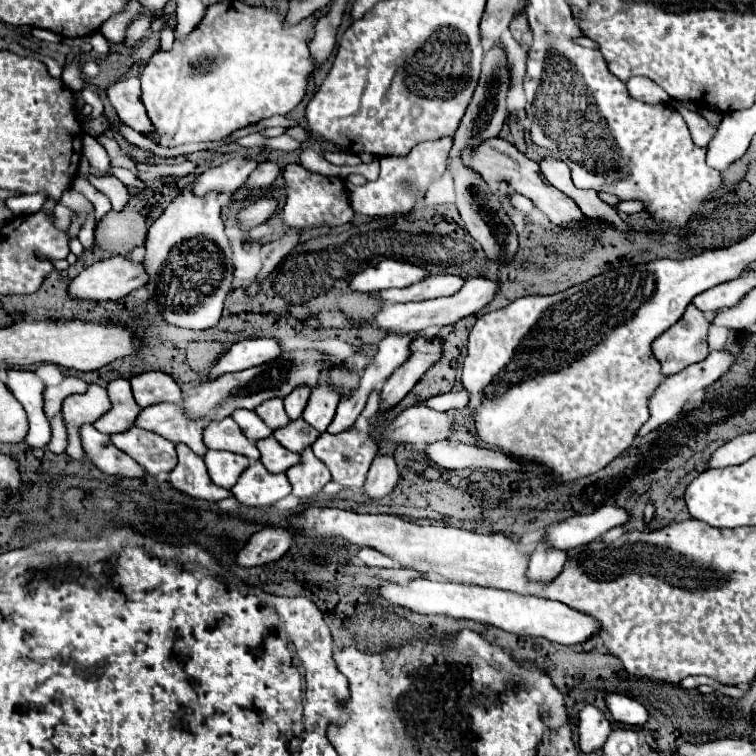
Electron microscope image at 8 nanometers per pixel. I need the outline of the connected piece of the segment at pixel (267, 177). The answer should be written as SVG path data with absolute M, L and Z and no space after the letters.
M270 161L260 163L260 165L252 171L252 175L248 177L248 181L244 183L244 189L250 189L250 191L266 189L268 185L274 183L274 179L278 177L278 173L280 173L280 167L278 167L276 163L270 163Z

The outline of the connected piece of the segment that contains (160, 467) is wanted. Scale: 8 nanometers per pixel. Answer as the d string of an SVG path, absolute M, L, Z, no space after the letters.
M130 427L122 433L112 433L110 441L114 447L130 455L148 475L168 473L176 467L176 451L174 443L168 439L162 439L156 433Z

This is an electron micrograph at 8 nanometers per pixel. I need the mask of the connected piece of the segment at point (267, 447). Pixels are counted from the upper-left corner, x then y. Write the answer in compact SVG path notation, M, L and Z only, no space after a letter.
M266 437L266 439L260 439L256 441L256 447L260 451L260 461L262 465L270 471L270 473L282 473L286 471L288 467L292 467L294 463L298 463L300 455L298 453L292 453L288 449L284 449L276 439L272 437Z

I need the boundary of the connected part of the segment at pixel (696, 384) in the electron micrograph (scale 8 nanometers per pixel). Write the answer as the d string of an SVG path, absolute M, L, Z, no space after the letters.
M710 351L710 355L708 355L704 361L694 363L694 365L686 367L684 371L672 375L672 377L670 377L666 383L662 383L662 387L658 387L658 391L650 397L650 419L648 419L648 423L640 429L640 435L650 433L650 431L658 429L660 425L668 423L672 417L676 417L676 415L682 411L682 407L688 403L688 399L690 399L696 391L700 391L700 389L708 387L710 383L718 381L724 373L730 371L730 367L732 367L734 361L736 361L736 357L734 357L730 351Z

